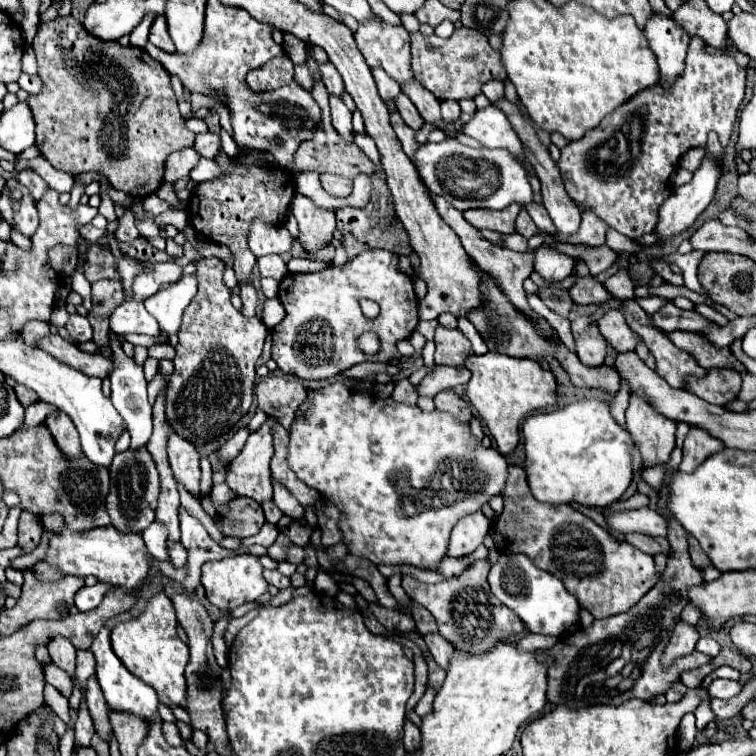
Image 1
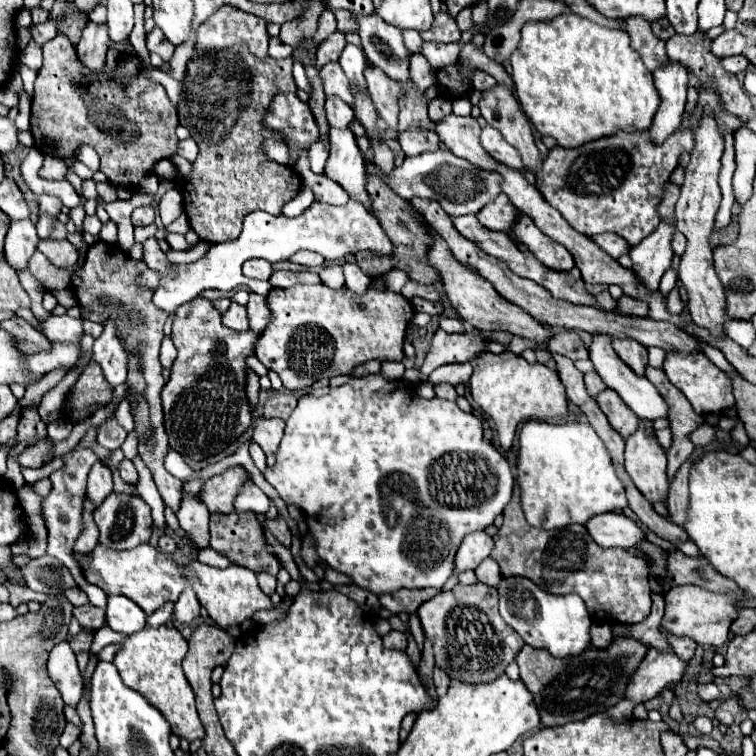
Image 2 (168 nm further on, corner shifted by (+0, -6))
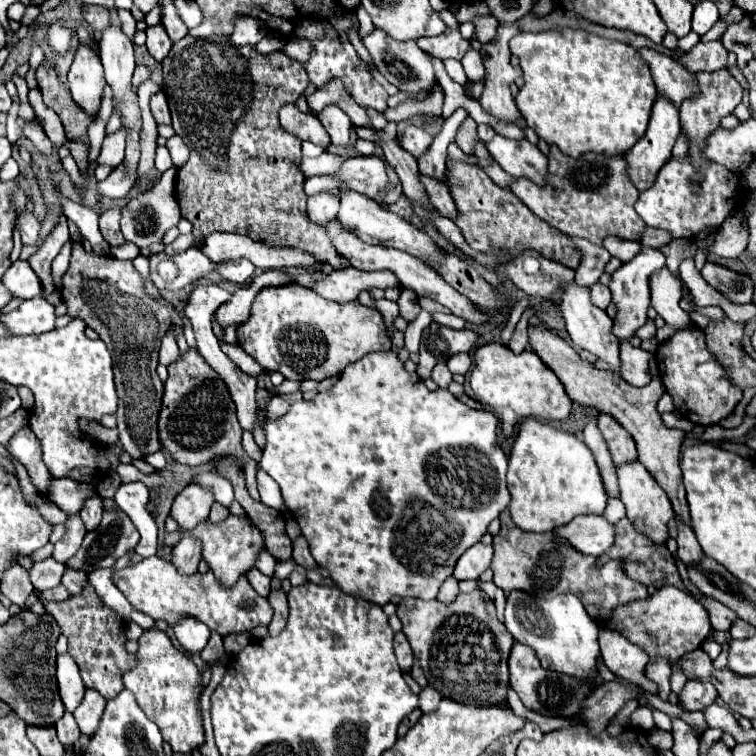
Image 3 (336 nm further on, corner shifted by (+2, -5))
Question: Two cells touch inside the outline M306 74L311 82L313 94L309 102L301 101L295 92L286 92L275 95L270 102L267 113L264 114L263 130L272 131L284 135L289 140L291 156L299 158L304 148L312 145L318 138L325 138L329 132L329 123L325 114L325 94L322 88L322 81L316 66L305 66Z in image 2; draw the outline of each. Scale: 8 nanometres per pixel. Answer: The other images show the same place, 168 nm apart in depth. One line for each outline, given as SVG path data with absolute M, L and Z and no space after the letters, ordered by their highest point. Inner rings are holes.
M305 66L305 71L313 88L313 94L309 98L309 106L316 118L321 138L324 139L329 132L329 123L325 114L325 94L322 88L322 81L316 66Z
M295 92L275 95L264 114L263 130L284 135L289 140L291 156L299 158L304 148L321 138L309 102L301 101Z

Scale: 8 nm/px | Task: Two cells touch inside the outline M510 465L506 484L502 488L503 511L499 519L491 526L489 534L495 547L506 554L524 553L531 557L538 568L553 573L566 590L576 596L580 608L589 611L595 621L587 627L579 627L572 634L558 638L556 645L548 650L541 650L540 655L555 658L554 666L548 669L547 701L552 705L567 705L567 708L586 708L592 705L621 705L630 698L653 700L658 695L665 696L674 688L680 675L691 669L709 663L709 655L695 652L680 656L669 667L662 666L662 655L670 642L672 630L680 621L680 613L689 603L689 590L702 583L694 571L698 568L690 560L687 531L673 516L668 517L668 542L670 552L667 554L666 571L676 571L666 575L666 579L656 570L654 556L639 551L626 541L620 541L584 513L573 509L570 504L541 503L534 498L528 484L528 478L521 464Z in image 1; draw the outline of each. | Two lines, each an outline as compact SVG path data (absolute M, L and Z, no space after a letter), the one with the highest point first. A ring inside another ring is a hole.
M516 464L509 466L506 484L500 494L503 499L503 511L489 531L495 547L501 552L506 554L520 552L531 557L538 568L558 577L566 590L576 596L580 608L589 611L595 620L625 613L627 609L637 605L648 591L664 579L656 570L654 556L639 551L626 541L620 541L618 537L614 537L592 521L590 517L573 509L570 504L541 503L534 498L523 466L521 464L518 464L518 467L515 466Z
M673 516L668 517L668 542L670 552L667 554L666 571L676 571L674 575L666 575L648 591L637 605L627 609L625 613L618 613L613 617L595 620L587 627L579 627L572 634L565 634L558 638L556 645L548 650L541 650L540 655L552 656L555 658L554 666L548 669L548 690L546 692L547 701L552 705L567 705L567 708L586 708L592 705L621 705L630 698L641 698L643 700L653 700L658 695L665 696L669 689L674 688L680 680L680 675L691 669L709 663L709 655L695 652L686 656L680 656L669 667L662 666L662 655L670 642L672 630L680 621L680 613L689 603L689 590L702 583L694 571L698 568L690 560L687 531L676 521Z

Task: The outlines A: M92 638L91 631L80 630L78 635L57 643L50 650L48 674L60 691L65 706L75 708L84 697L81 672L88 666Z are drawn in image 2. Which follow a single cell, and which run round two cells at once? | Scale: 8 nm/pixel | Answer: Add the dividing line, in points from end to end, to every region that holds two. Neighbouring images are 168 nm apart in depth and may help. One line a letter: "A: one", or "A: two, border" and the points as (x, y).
A: two, border (68, 640), (69, 647), (75, 654), (78, 668), (81, 671)

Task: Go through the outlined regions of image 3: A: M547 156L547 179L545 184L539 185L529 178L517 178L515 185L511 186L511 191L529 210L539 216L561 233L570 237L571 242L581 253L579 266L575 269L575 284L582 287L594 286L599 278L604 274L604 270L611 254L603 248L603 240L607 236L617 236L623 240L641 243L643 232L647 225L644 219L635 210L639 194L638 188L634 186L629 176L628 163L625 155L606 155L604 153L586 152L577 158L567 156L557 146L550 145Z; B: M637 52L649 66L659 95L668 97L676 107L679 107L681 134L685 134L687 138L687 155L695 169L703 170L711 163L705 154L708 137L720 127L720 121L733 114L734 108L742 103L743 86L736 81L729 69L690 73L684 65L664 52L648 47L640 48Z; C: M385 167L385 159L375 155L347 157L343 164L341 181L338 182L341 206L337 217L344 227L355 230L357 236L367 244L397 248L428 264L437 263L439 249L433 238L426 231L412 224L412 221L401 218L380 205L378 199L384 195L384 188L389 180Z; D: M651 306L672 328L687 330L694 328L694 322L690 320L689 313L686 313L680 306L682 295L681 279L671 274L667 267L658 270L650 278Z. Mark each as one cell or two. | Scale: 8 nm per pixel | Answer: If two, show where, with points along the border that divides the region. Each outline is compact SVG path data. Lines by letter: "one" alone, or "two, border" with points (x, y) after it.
A: two, border (570, 238), (575, 235), (602, 245)
B: two, border (693, 73), (692, 77), (697, 90), (687, 97), (679, 107)
C: two, border (340, 181), (344, 182), (351, 189), (377, 200)
D: one

